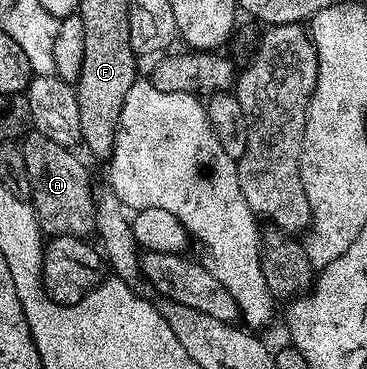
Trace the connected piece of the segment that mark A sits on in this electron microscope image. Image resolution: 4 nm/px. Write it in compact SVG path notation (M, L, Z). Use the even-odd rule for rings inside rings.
M28 133L22 138L21 144L27 168L26 184L31 185L29 202L43 233L51 237L86 238L87 229L89 233L95 216L92 181L86 167L71 154L72 150L68 146L40 133Z

